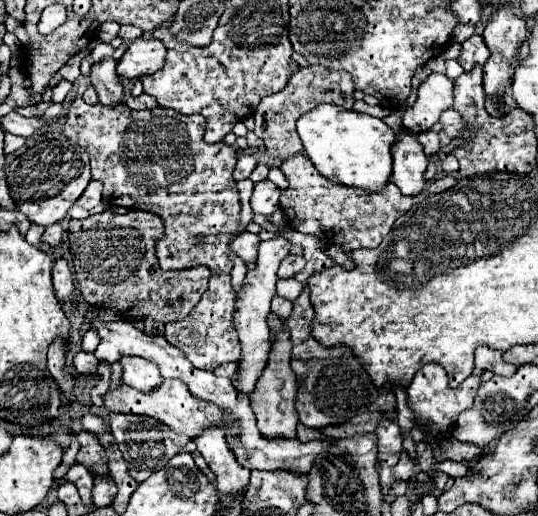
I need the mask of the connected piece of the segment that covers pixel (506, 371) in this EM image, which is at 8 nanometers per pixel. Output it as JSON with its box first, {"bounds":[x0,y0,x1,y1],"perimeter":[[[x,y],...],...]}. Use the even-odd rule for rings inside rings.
{"bounds":[475,345,517,377],"perimeter":[[[487,345],[483,347],[477,347],[475,349],[475,367],[477,369],[489,369],[493,371],[495,375],[501,375],[501,377],[511,377],[517,367],[515,365],[509,365],[501,359],[503,351],[497,351],[497,349],[491,349]]]}

